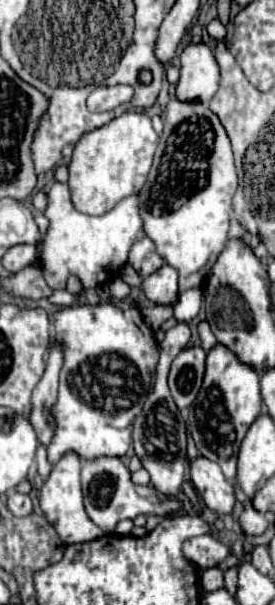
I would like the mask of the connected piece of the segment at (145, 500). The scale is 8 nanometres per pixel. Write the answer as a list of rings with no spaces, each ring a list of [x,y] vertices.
[[[98,457],[98,459],[86,461],[82,465],[82,493],[84,493],[84,505],[88,511],[88,517],[106,535],[114,533],[118,521],[134,519],[142,513],[144,515],[156,515],[158,507],[162,507],[162,505],[164,505],[164,515],[182,509],[180,501],[168,499],[166,495],[158,495],[158,491],[152,487],[134,485],[130,479],[130,469],[124,465],[124,461],[120,457]]]

